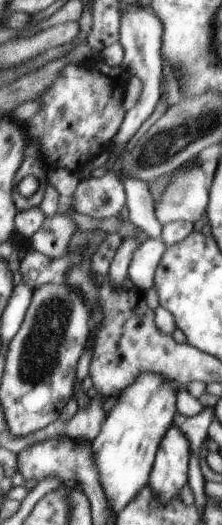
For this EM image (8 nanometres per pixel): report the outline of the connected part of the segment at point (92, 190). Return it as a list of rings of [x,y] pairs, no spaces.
[[[110,155],[105,163],[109,172],[100,178],[87,178],[75,187],[70,203],[74,211],[94,219],[115,217],[125,206],[125,192],[112,170],[118,157]]]

